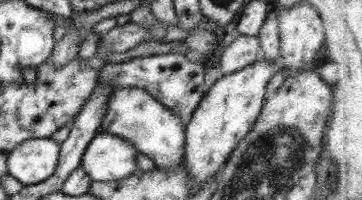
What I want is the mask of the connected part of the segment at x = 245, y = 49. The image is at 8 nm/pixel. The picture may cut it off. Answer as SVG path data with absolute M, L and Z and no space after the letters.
M239 35L223 49L218 63L218 71L233 74L241 67L259 59L259 41L255 36Z

